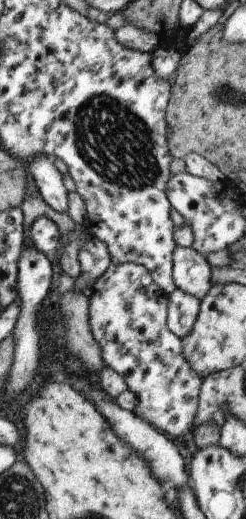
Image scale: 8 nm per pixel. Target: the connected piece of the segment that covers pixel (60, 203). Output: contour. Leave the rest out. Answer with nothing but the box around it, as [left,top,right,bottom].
[26,155,68,211]

